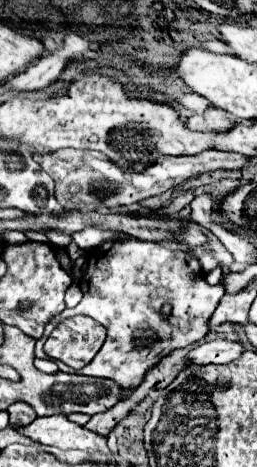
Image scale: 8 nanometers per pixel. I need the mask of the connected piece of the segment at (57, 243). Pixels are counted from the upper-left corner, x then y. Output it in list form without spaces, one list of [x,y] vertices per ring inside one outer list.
[[[45,230],[45,236],[49,238],[49,242],[51,242],[51,246],[55,246],[55,248],[59,248],[59,250],[63,250],[63,248],[67,248],[67,244],[69,244],[69,240],[73,240],[71,236],[67,236],[67,234],[61,234],[59,230]]]

